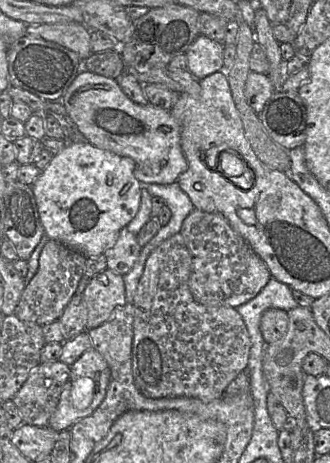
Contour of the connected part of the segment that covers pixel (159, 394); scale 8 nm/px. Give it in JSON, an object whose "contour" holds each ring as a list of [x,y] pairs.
{"contour":[[[178,234],[164,240],[150,254],[146,261],[143,275],[139,281],[136,293],[133,298],[134,322],[133,322],[133,343],[132,343],[132,371],[136,387],[148,398],[177,398],[187,397],[199,399],[203,403],[210,403],[224,396],[227,386],[248,367],[250,356],[251,340],[245,322],[236,308],[229,306],[207,306],[197,302],[189,287],[189,279],[192,271],[192,255],[188,249],[184,237]]]}

